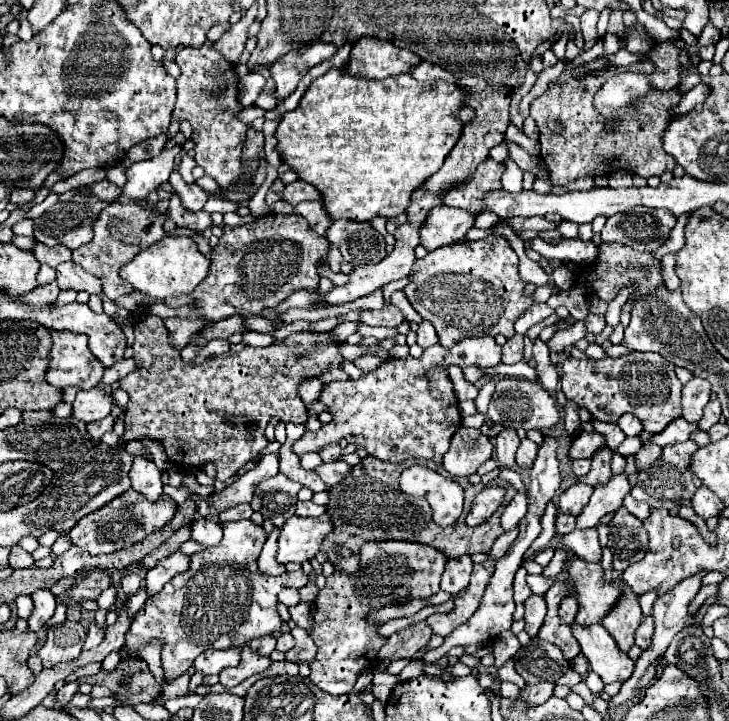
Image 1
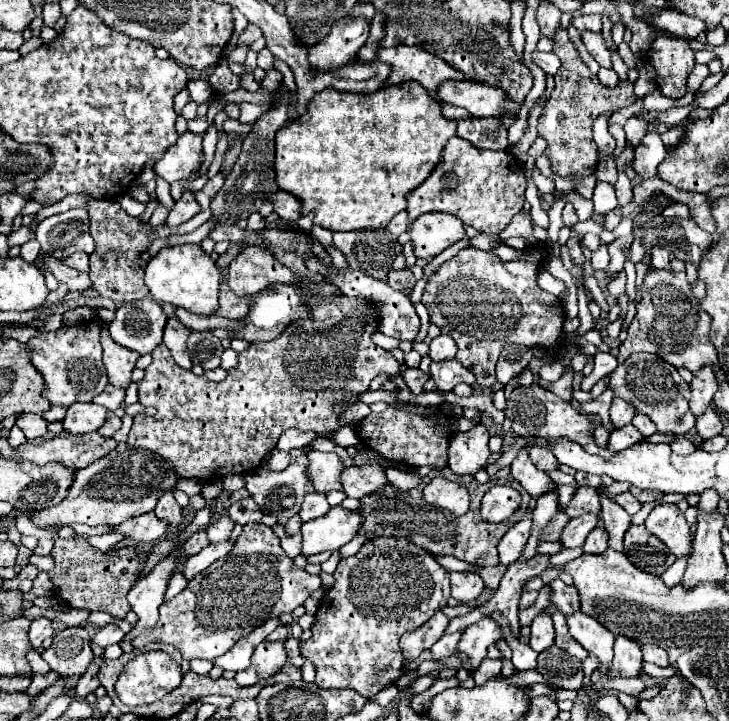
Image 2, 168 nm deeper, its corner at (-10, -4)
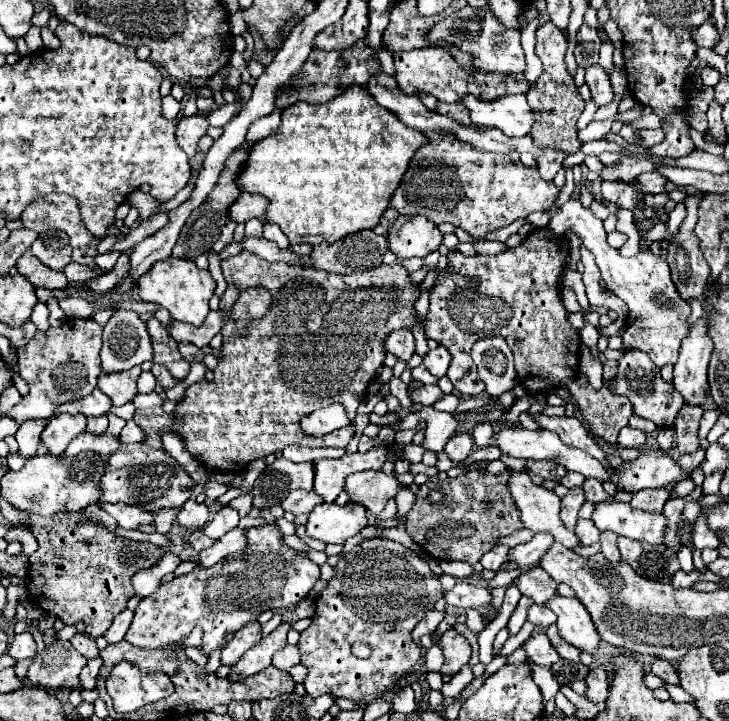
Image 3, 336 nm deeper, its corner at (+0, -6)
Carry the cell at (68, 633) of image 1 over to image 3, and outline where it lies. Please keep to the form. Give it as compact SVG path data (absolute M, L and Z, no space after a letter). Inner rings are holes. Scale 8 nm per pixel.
M54 640L30 664L26 678L44 688L80 688L80 672L86 658L78 654L70 642Z

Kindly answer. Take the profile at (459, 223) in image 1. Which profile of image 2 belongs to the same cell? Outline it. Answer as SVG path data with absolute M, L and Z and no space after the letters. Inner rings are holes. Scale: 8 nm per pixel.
M422 214L412 226L410 236L418 258L434 258L454 242L466 238L464 224L452 214Z

